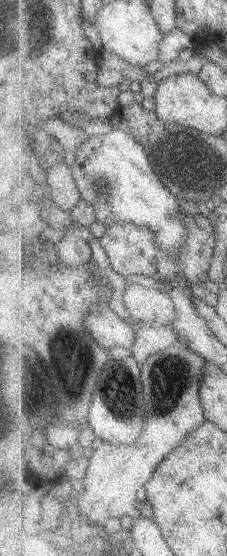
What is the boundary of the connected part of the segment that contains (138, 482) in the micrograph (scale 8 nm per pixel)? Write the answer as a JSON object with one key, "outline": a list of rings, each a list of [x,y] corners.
{"outline":[[[178,339],[175,344],[165,348],[163,351],[152,355],[143,365],[140,366],[141,370],[141,382],[143,382],[143,399],[144,399],[144,410],[145,414],[147,414],[147,420],[145,420],[145,428],[143,428],[143,434],[138,438],[135,443],[130,444],[113,444],[113,442],[103,441],[101,445],[95,448],[92,451],[88,452],[88,468],[86,470],[86,475],[82,481],[83,491],[80,493],[75,493],[77,498],[78,511],[81,511],[80,514],[83,518],[83,521],[87,522],[87,524],[97,524],[97,526],[101,526],[103,528],[103,532],[105,532],[105,525],[107,523],[107,518],[111,519],[111,516],[115,516],[115,518],[120,518],[128,515],[129,517],[135,516],[139,514],[137,512],[137,490],[141,487],[145,486],[147,482],[149,482],[149,478],[153,476],[153,472],[157,470],[157,466],[163,462],[163,460],[171,455],[185,440],[193,433],[195,433],[203,424],[207,421],[206,416],[204,414],[204,406],[201,403],[200,391],[202,386],[202,379],[206,374],[206,362],[205,358],[201,356],[200,353],[194,352],[190,347],[188,347],[181,339]]]}

